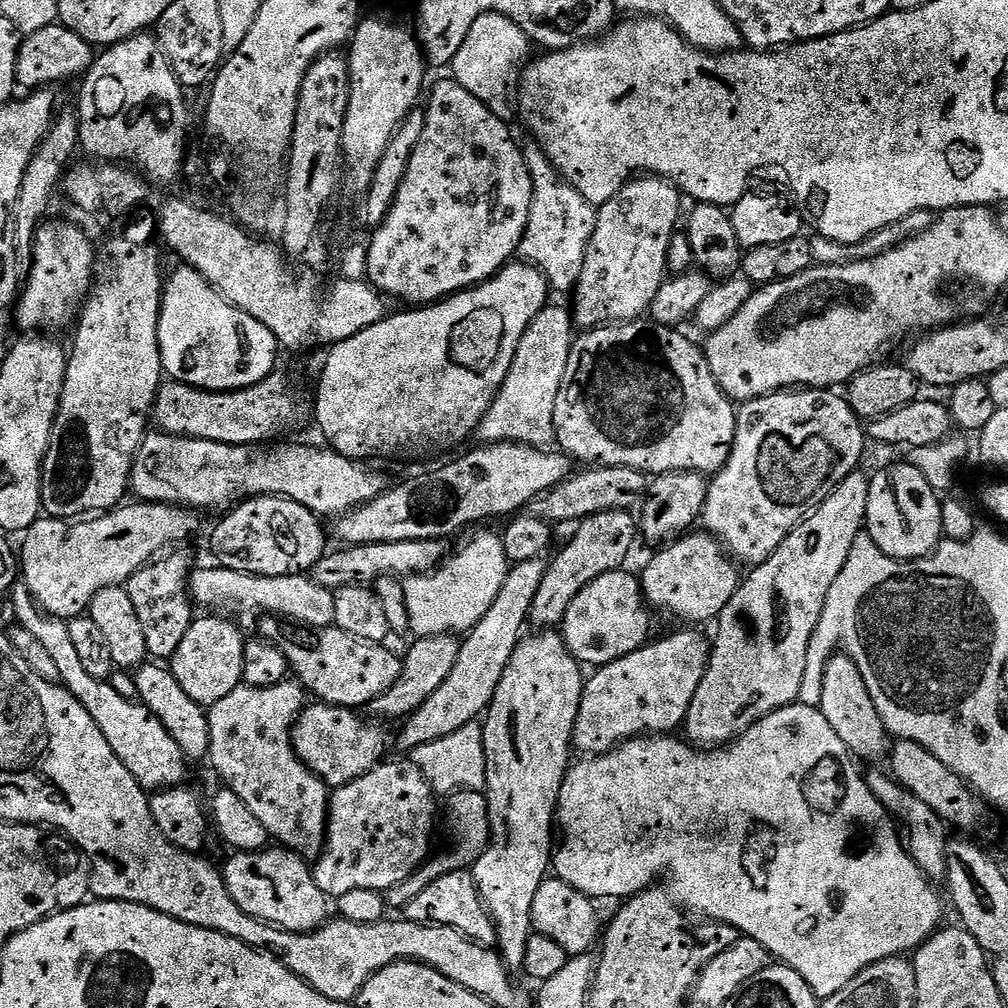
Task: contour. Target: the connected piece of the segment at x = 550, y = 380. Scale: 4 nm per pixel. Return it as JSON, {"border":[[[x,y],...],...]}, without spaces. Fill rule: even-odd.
{"border":[[[544,307],[534,322],[530,322],[526,334],[522,334],[514,362],[510,362],[510,370],[480,423],[478,436],[484,439],[481,441],[488,444],[529,444],[531,448],[543,449],[555,441],[554,406],[572,353],[574,321],[567,307],[552,307]]]}

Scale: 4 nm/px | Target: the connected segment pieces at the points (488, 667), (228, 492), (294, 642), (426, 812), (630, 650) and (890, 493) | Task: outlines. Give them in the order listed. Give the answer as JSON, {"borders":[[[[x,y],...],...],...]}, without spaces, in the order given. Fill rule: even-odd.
{"borders":[[[[543,559],[512,564],[506,574],[506,582],[502,582],[502,590],[498,590],[498,598],[482,614],[482,618],[463,637],[460,643],[460,657],[450,670],[450,678],[418,706],[418,710],[403,721],[404,729],[400,737],[395,737],[394,744],[401,748],[401,753],[411,754],[418,746],[426,746],[426,742],[434,742],[438,738],[446,738],[446,734],[454,734],[454,730],[462,730],[462,726],[479,721],[485,715],[494,698],[494,690],[498,690],[498,682],[502,682],[502,674],[506,674],[506,666],[510,666],[510,658],[525,635],[529,623],[528,612],[534,602],[534,594],[538,594],[538,586],[542,586],[544,569]]],[[[152,430],[145,435],[136,460],[132,464],[130,492],[140,502],[183,506],[189,510],[205,508],[208,512],[214,511],[215,508],[231,509],[234,502],[243,501],[245,498],[285,496],[287,500],[306,506],[306,510],[316,513],[321,518],[327,516],[339,518],[384,493],[386,483],[384,484],[378,473],[368,469],[371,467],[367,463],[351,460],[327,447],[324,448],[311,448],[308,444],[288,444],[285,448],[272,448],[269,452],[260,452],[264,450],[256,446],[243,448],[202,438],[171,436],[159,430]]],[[[265,615],[261,620],[264,621],[260,624],[259,635],[283,650],[291,675],[302,685],[305,693],[312,695],[313,692],[316,695],[313,697],[317,701],[341,706],[366,706],[375,696],[382,694],[390,686],[394,686],[400,674],[401,657],[395,656],[384,644],[371,644],[365,640],[359,640],[335,626],[306,628],[270,615]]],[[[407,759],[393,764],[381,762],[373,772],[335,789],[328,801],[328,823],[324,850],[314,864],[314,875],[324,895],[335,898],[350,890],[374,890],[387,893],[403,880],[408,880],[424,864],[431,846],[432,827],[436,824],[436,803],[438,797],[430,782]]],[[[628,570],[607,572],[594,578],[594,582],[590,582],[590,586],[586,586],[582,594],[574,598],[574,602],[570,602],[562,625],[562,635],[570,654],[580,665],[592,664],[593,669],[598,669],[618,658],[626,658],[626,654],[634,654],[634,650],[649,643],[651,615],[650,605],[635,575],[631,576]]],[[[909,462],[892,464],[870,480],[867,535],[890,558],[895,560],[923,560],[936,549],[944,536],[941,497],[918,469]]]]}

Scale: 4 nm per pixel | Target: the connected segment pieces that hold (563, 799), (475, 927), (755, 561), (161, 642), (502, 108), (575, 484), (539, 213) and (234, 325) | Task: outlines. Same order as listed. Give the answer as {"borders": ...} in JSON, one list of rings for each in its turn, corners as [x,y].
{"borders":[[[[799,702],[788,704],[771,712],[759,720],[750,730],[736,737],[731,744],[722,748],[701,750],[683,739],[675,740],[672,734],[637,736],[604,752],[601,756],[588,756],[581,764],[573,763],[562,782],[558,805],[558,828],[564,831],[564,841],[559,841],[554,852],[555,879],[574,886],[582,894],[593,898],[599,896],[636,896],[644,889],[653,887],[659,876],[664,876],[668,868],[676,872],[676,888],[685,909],[708,920],[722,920],[734,926],[747,939],[762,942],[769,957],[781,964],[787,964],[810,986],[817,998],[827,998],[838,994],[846,982],[850,982],[862,970],[874,962],[882,962],[891,956],[915,953],[941,927],[940,896],[935,892],[933,881],[927,880],[912,861],[905,841],[898,831],[898,825],[888,812],[874,798],[868,789],[865,773],[859,772],[857,761],[848,751],[846,742],[834,734],[830,722],[820,712],[819,707],[811,708]]],[[[456,870],[460,872],[448,872],[437,880],[432,880],[402,912],[403,919],[415,924],[441,924],[447,928],[458,930],[468,940],[473,940],[483,948],[496,948],[496,923],[492,915],[484,906],[484,900],[476,888],[476,882],[472,879],[471,871]]],[[[781,390],[771,392],[768,396],[759,396],[756,400],[749,400],[739,405],[732,449],[724,467],[711,477],[702,524],[741,565],[755,566],[766,562],[766,558],[770,558],[770,554],[774,554],[774,550],[778,550],[778,546],[782,546],[784,539],[797,528],[800,521],[808,513],[813,512],[849,474],[861,467],[860,459],[864,456],[864,444],[866,445],[865,425],[862,423],[861,417],[857,416],[852,407],[848,405],[847,399],[843,395],[835,396],[834,393],[835,391],[832,390]]],[[[172,554],[161,555],[145,568],[137,570],[126,585],[130,602],[138,613],[142,635],[146,638],[146,650],[156,662],[171,661],[194,619],[194,601],[190,595],[190,577],[194,571],[194,563],[188,556],[168,555]]],[[[491,12],[478,18],[474,25],[470,26],[470,32],[462,42],[450,65],[450,74],[453,80],[465,87],[474,98],[478,98],[496,117],[509,121],[510,86],[515,83],[518,71],[529,59],[532,43],[520,26],[513,19],[507,19],[505,15]]],[[[592,466],[584,471],[588,472],[577,471],[567,476],[558,486],[536,495],[529,504],[529,513],[549,524],[555,524],[555,522],[572,524],[596,513],[609,512],[612,509],[630,510],[635,507],[633,506],[635,503],[637,505],[643,501],[650,483],[645,473],[633,468]]],[[[531,147],[524,148],[524,160],[532,175],[532,205],[518,252],[527,263],[544,273],[555,291],[557,288],[560,292],[571,293],[575,289],[577,278],[582,274],[586,246],[594,234],[597,209],[590,202],[586,202],[586,198],[582,198],[578,190],[561,182],[559,172],[548,161],[548,155],[543,148]]],[[[180,266],[172,277],[167,277],[160,302],[158,342],[163,371],[171,379],[211,392],[233,392],[239,388],[249,388],[262,382],[262,378],[266,378],[277,367],[278,345],[274,334],[270,334],[270,330],[262,326],[262,322],[250,318],[250,314],[227,304],[204,281],[204,275],[191,266]]]]}

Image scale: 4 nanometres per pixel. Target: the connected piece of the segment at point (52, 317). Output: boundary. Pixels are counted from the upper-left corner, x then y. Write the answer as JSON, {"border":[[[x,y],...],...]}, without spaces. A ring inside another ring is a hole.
{"border":[[[56,220],[41,224],[36,231],[36,244],[32,248],[32,268],[26,274],[22,291],[18,296],[18,303],[14,308],[14,324],[20,327],[24,334],[36,334],[39,328],[64,328],[75,321],[78,309],[85,303],[86,297],[94,287],[94,273],[98,268],[98,252],[88,241],[88,236],[76,224],[63,224]]]}

